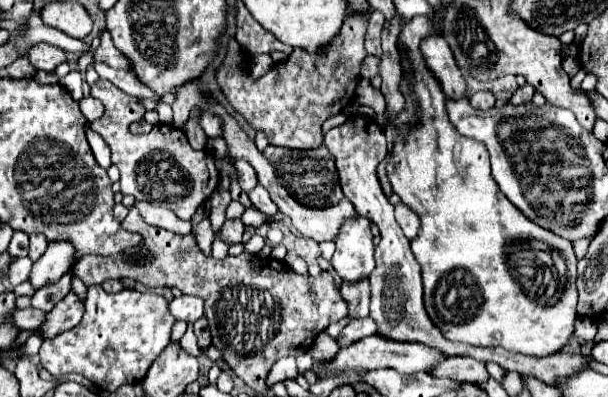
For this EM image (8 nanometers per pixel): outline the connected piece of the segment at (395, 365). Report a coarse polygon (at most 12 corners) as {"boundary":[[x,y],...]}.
{"boundary":[[373,334],[313,364],[319,378],[391,368],[415,374],[447,354]]}

